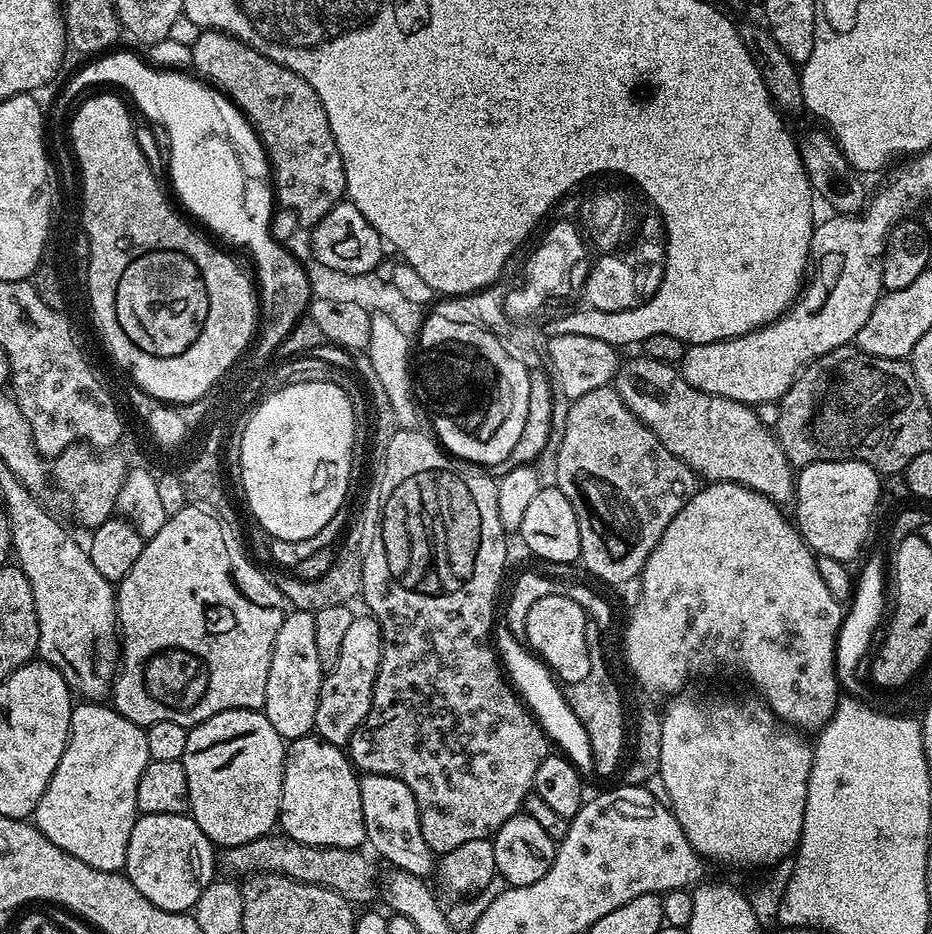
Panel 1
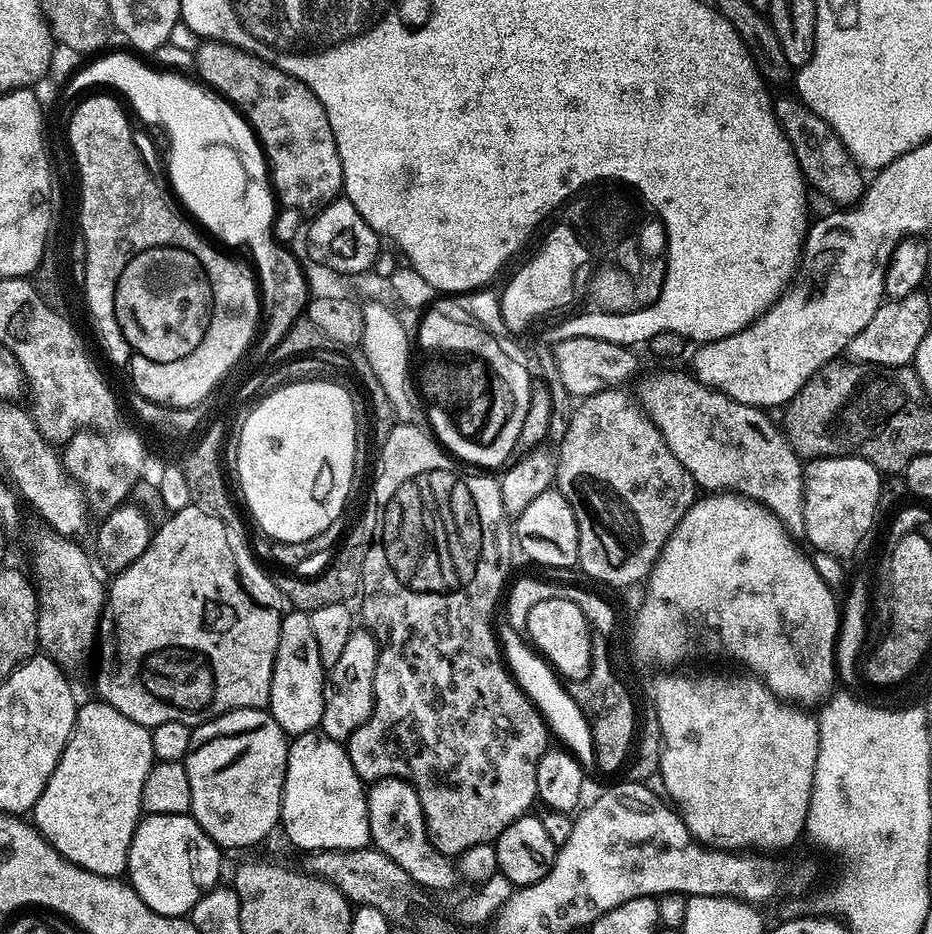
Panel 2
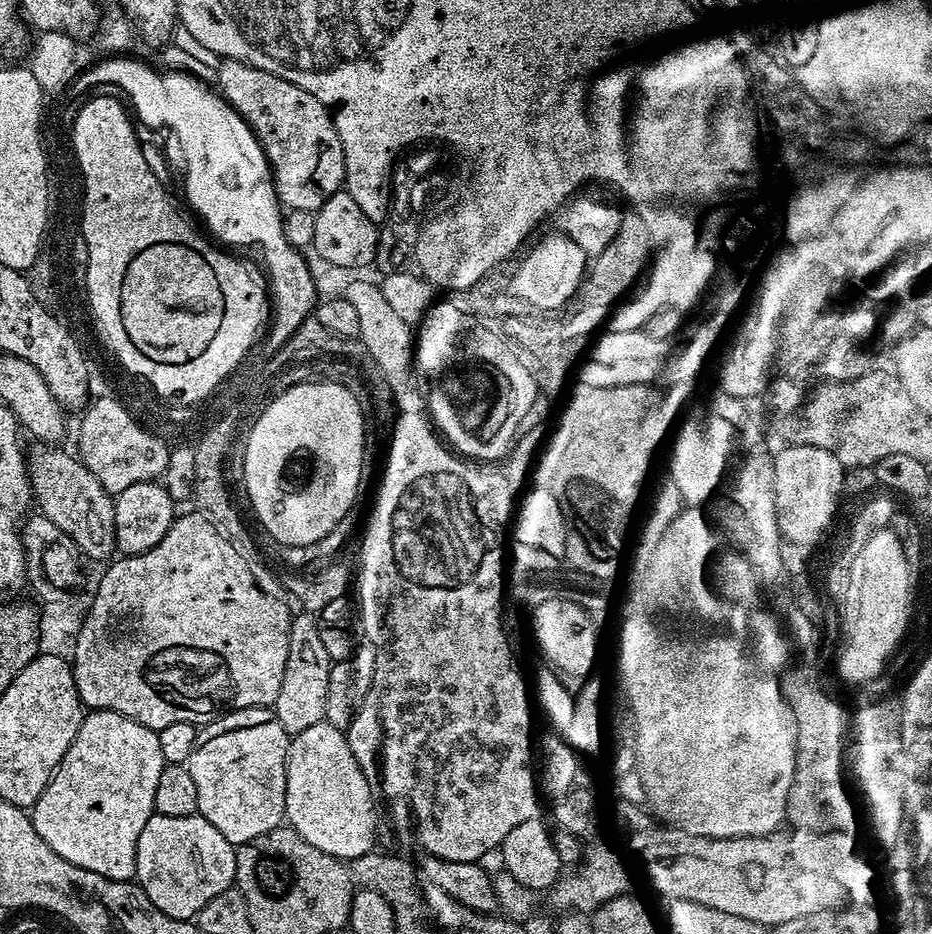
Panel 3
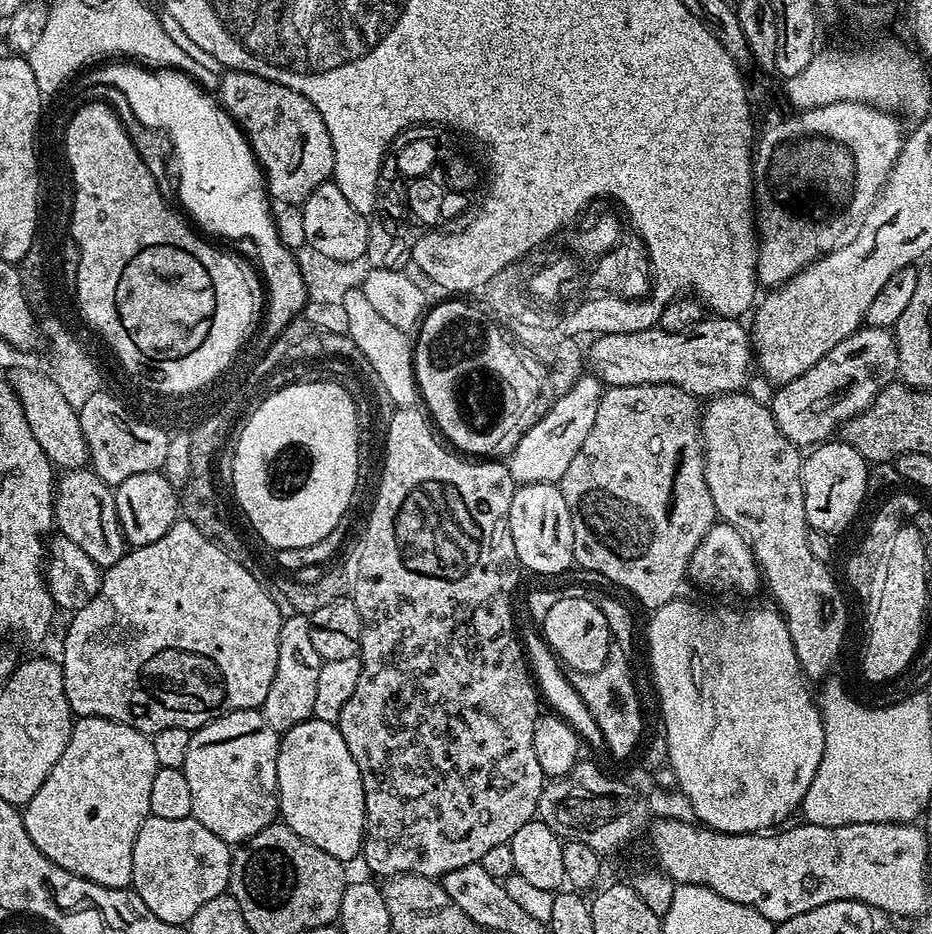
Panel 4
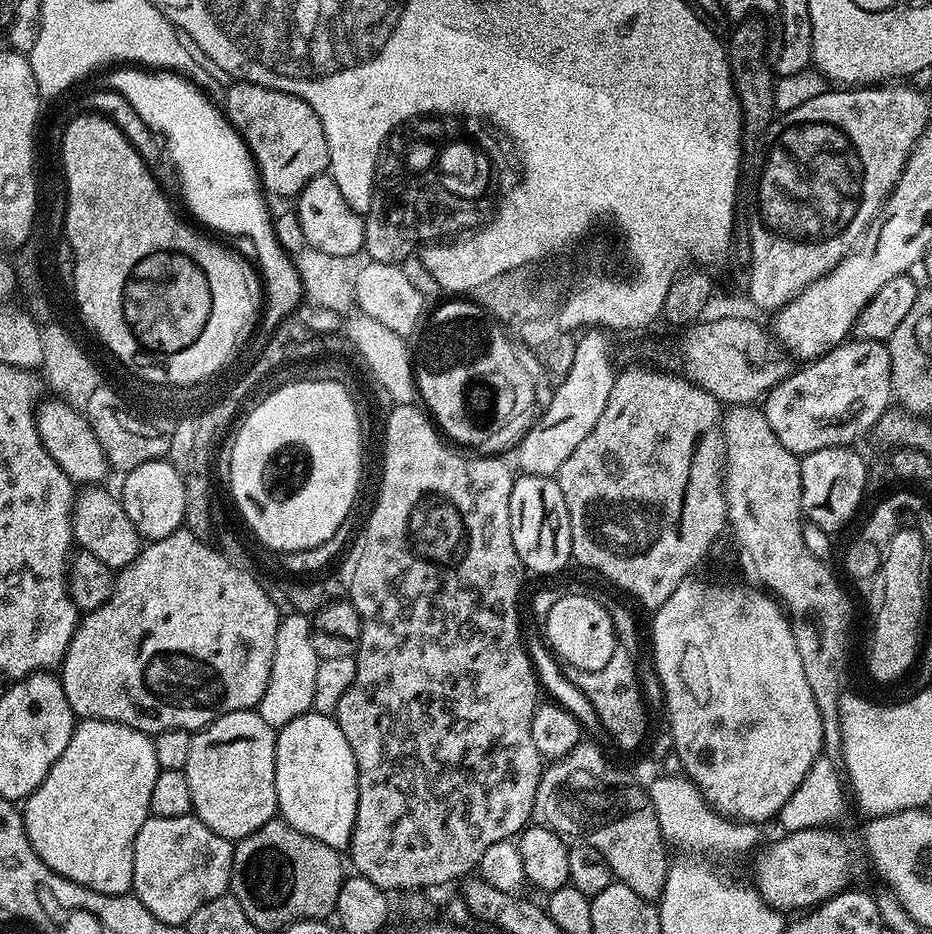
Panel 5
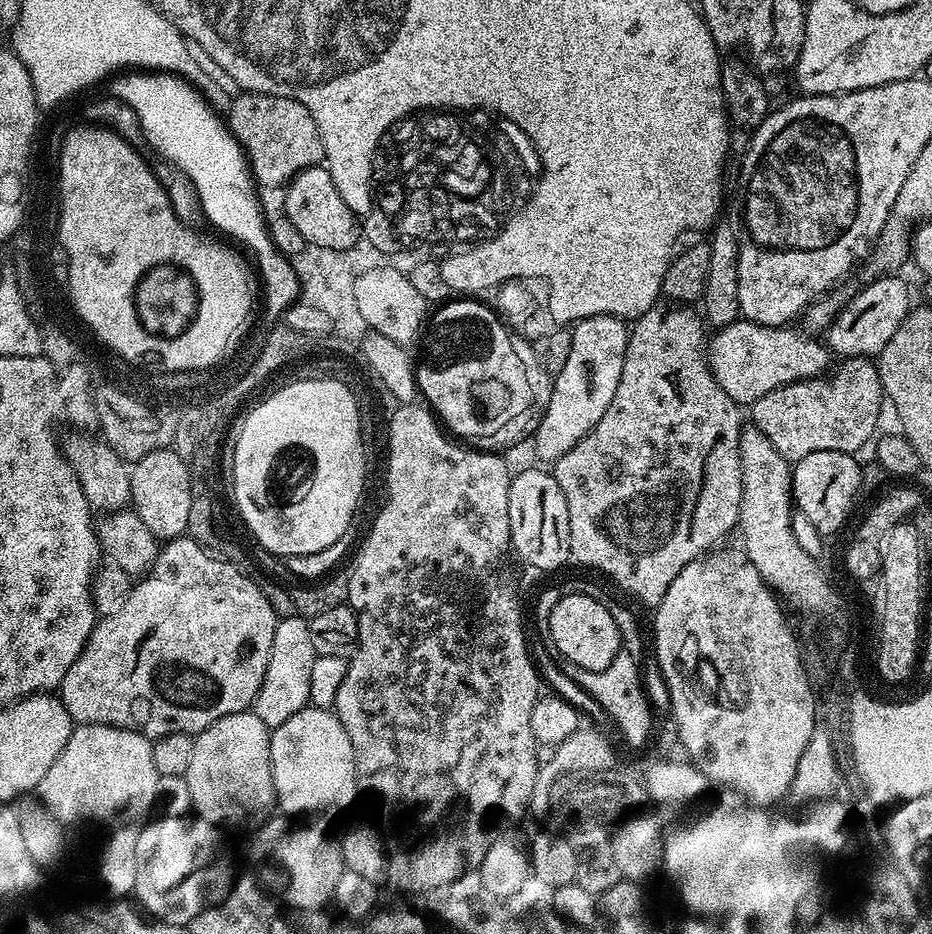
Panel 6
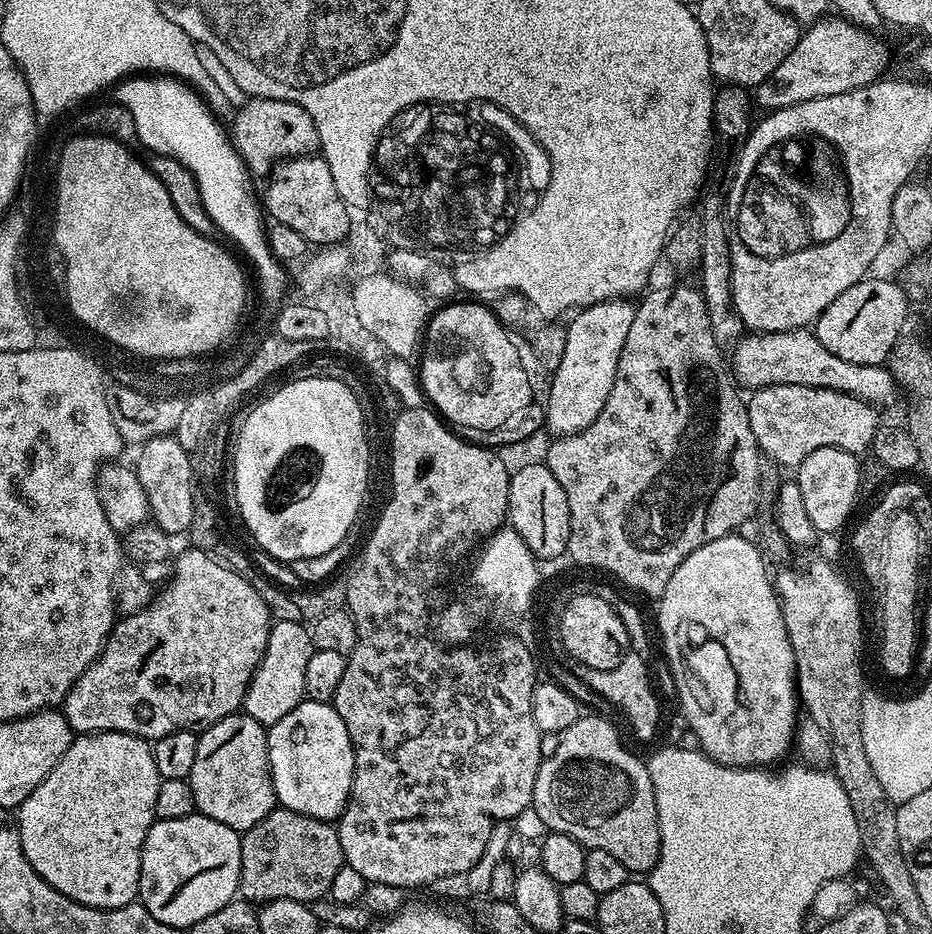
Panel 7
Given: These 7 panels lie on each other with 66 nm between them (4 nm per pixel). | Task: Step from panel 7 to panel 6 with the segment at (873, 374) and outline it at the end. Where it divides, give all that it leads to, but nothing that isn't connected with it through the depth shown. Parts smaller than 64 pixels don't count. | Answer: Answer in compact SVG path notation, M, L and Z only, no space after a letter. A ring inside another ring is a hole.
M743 318L717 327L714 332L716 337L707 341L706 355L708 367L715 374L718 386L722 386L722 390L726 390L736 404L750 406L758 398L770 394L770 390L778 390L800 380L823 377L829 371L829 349L821 341L820 345L794 329L792 326L771 328Z

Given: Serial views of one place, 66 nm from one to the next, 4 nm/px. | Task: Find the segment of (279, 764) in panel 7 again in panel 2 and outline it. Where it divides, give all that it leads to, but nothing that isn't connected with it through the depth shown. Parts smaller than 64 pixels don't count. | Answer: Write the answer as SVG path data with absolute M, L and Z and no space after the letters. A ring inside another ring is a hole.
M313 730L289 743L280 824L289 842L296 848L305 848L308 854L369 847L372 835L366 784L354 770L341 741Z

